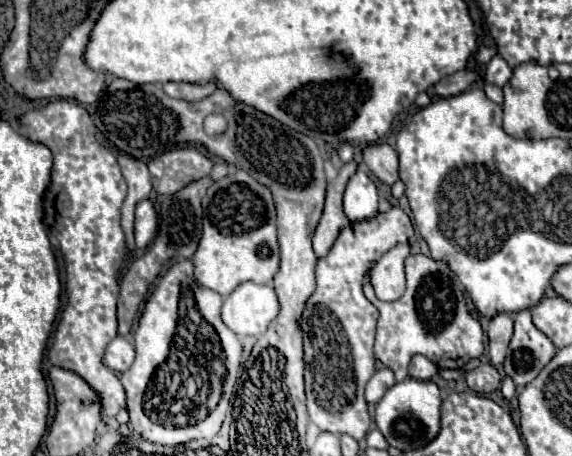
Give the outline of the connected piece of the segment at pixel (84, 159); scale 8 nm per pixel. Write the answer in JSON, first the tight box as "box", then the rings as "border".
{"box":[21,99,127,417],"border":[[[57,99],[39,111],[21,117],[31,141],[43,143],[53,153],[51,185],[45,193],[45,223],[59,239],[67,265],[67,307],[57,323],[49,361],[79,373],[103,397],[103,415],[115,417],[125,407],[119,377],[103,363],[107,343],[117,335],[117,273],[127,253],[119,225],[127,183],[119,173],[115,155],[97,143],[97,129],[89,113],[67,99]]]}

